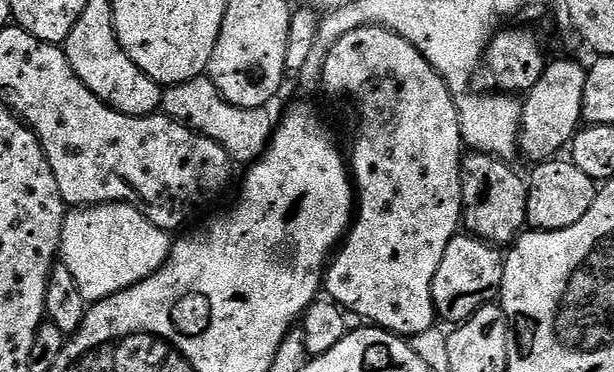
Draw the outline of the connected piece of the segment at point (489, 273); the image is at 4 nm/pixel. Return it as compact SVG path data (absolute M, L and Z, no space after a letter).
M468 234L454 236L443 254L443 262L439 262L433 283L433 304L438 317L456 326L471 318L484 304L494 303L501 294L504 269L505 256L500 247Z

